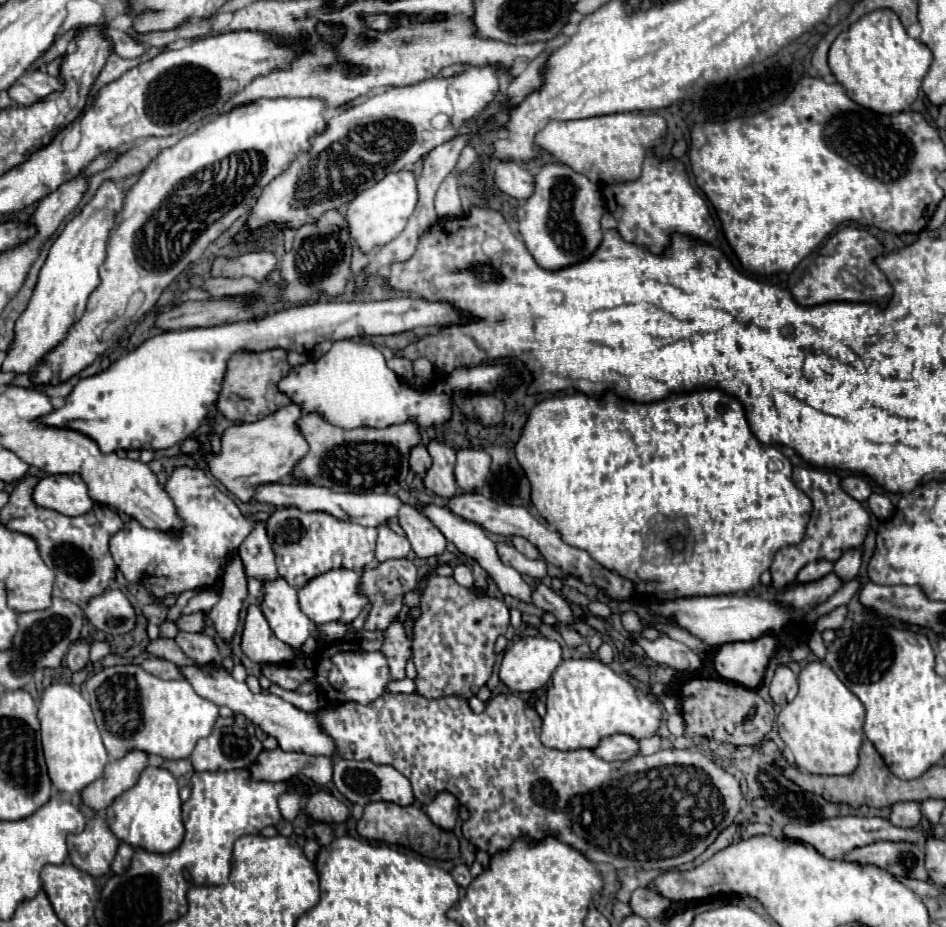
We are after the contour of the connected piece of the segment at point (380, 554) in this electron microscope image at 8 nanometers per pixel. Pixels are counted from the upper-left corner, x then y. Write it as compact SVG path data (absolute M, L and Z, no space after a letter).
M386 524L378 528L378 544L376 544L376 560L392 560L392 558L406 558L410 552L410 542L396 534Z

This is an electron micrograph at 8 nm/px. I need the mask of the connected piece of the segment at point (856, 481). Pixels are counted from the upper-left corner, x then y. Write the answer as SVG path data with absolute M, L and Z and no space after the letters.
M844 476L844 478L842 478L842 488L844 488L848 494L852 494L852 498L856 498L856 500L860 500L860 502L868 500L868 496L872 494L870 484L868 484L864 478L860 478L860 476Z

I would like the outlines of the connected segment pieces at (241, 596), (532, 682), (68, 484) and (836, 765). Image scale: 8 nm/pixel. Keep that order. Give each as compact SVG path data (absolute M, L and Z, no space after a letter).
M234 554L222 576L222 598L208 614L218 632L218 644L228 644L232 640L246 596L248 596L248 580L242 570L240 556Z
M528 636L506 648L498 676L514 692L534 692L550 680L552 672L560 662L562 662L562 648L556 640L548 640L544 636L534 636L534 638Z
M68 474L44 476L38 480L32 490L32 500L42 508L52 508L68 516L86 514L94 506L94 500L88 496L84 482L74 482Z
M822 660L808 662L800 670L798 686L796 698L782 708L776 720L780 738L786 744L784 752L792 750L796 766L808 774L852 774L858 766L858 750L862 744L862 702Z

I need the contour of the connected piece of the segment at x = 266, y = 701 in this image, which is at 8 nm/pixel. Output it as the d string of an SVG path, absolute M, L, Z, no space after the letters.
M210 662L202 666L180 666L180 672L184 680L192 684L198 696L214 702L216 706L228 706L236 714L244 714L250 718L256 726L260 726L268 736L274 736L278 740L278 746L282 750L300 750L306 754L328 754L332 756L334 744L328 734L324 734L322 726L318 724L314 714L306 714L304 710L298 710L296 706L284 702L282 698L274 694L252 694L246 682L238 682L232 678L232 674L220 664Z

